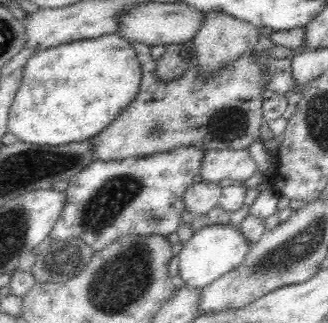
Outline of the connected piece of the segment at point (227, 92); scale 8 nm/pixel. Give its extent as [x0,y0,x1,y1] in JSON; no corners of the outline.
[89,42,271,161]

